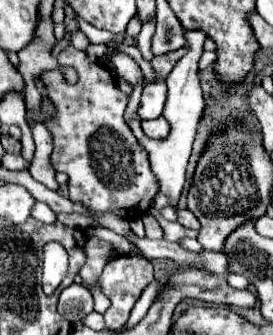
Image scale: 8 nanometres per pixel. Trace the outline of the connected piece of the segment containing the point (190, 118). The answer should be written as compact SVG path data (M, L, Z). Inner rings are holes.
M185 32L185 38L187 38L189 52L175 64L173 72L167 76L169 94L167 94L167 108L163 110L163 116L171 124L171 134L167 136L167 140L151 140L142 133L141 120L132 120L130 123L133 134L143 144L143 148L149 152L151 170L155 172L155 176L161 184L159 190L169 196L173 206L177 206L179 194L181 194L183 184L185 184L185 168L187 168L187 160L191 156L191 144L195 138L195 128L197 128L197 122L201 118L201 110L205 106L201 86L199 86L199 76L197 76L197 62L203 54L203 42L207 36L203 36L203 32Z

